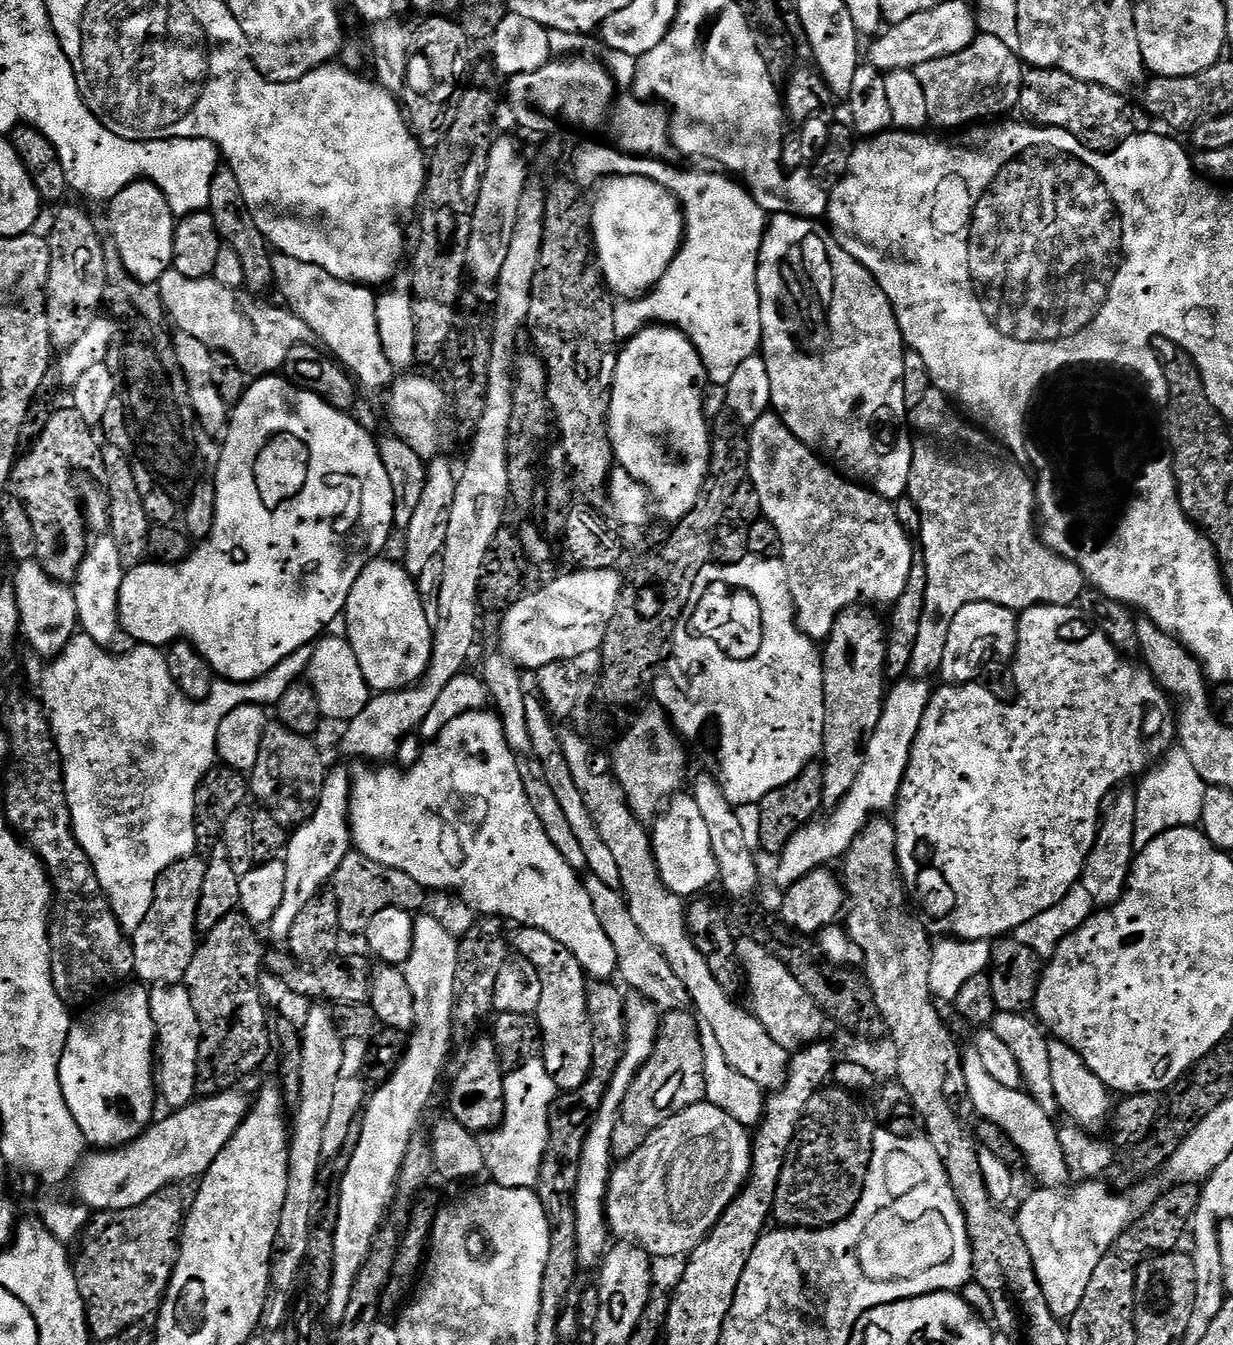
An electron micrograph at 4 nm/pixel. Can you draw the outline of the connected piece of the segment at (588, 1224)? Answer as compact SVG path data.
M629 999L626 1004L626 1023L628 1026L628 1043L624 1056L620 1060L620 1068L614 1074L612 1084L600 1110L596 1113L592 1129L588 1132L586 1146L582 1150L578 1182L576 1183L576 1225L578 1226L578 1258L585 1269L595 1269L603 1261L605 1252L610 1247L610 1229L606 1201L608 1199L608 1183L612 1177L614 1157L612 1155L612 1135L616 1129L618 1113L626 1098L628 1088L636 1078L637 1072L648 1063L656 1045L656 1033L660 1030L661 1017L657 1009L647 999Z

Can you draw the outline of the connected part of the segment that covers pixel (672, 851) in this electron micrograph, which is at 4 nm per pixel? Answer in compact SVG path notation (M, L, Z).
M677 794L667 801L666 807L651 825L650 839L652 857L656 859L660 871L660 881L675 896L696 898L707 893L704 891L712 883L717 883L720 871L716 865L714 850L710 846L710 829L707 828L706 818L702 818L702 810L698 810L698 802L692 795Z

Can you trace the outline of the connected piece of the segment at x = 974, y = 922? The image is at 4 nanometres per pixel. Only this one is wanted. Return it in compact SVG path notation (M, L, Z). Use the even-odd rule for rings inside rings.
M1039 604L1024 609L1019 613L1018 620L1024 627L1021 627L1018 634L1016 655L1010 664L1018 694L1016 701L1013 704L1003 704L990 689L983 688L980 682L940 686L940 689L937 687L922 714L922 726L918 726L918 738L914 738L908 769L900 787L900 796L896 799L896 849L900 872L904 875L904 886L908 889L911 903L923 913L926 920L928 915L927 923L931 931L940 932L936 934L943 934L948 938L992 942L1015 933L1018 926L1030 922L1030 918L1042 914L1042 910L1050 910L1050 906L1059 902L1081 879L1084 863L1096 841L1102 809L1113 795L1112 788L1119 789L1119 784L1131 776L1144 776L1164 756L1166 750L1173 747L1177 739L1173 701L1157 684L1152 673L1143 666L1135 668L1128 661L1131 659L1114 647L1103 630L1096 627L1079 607ZM1038 705L1044 706L1043 712L1037 710Z

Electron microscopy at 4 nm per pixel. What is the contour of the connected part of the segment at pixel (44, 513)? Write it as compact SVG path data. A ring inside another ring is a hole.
M67 406L53 411L46 430L31 445L32 448L17 459L12 471L10 492L15 499L26 506L30 514L30 526L34 526L36 539L36 557L40 565L55 580L61 582L75 581L82 566L84 556L90 547L90 529L86 523L82 498L72 485L75 472L89 472L96 478L103 477L101 441L92 437L93 429L76 412L75 407ZM28 452L28 453L27 453ZM89 536L89 538L88 538Z

